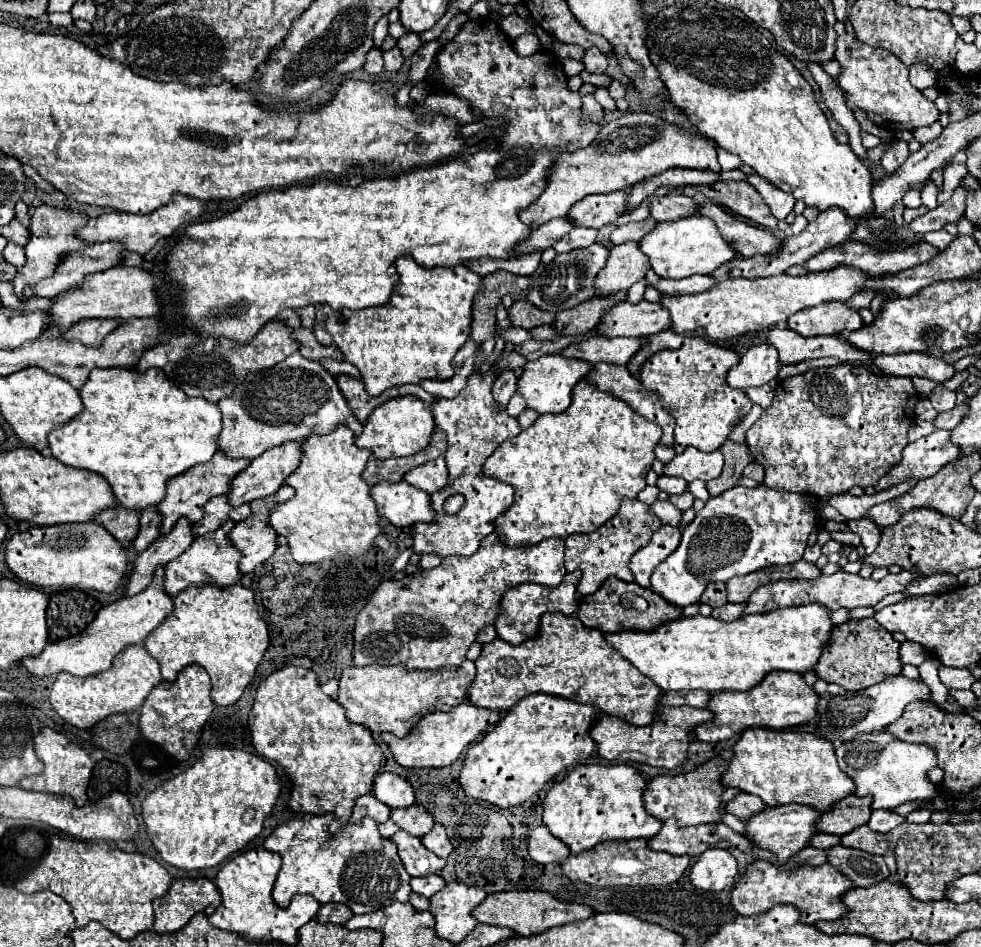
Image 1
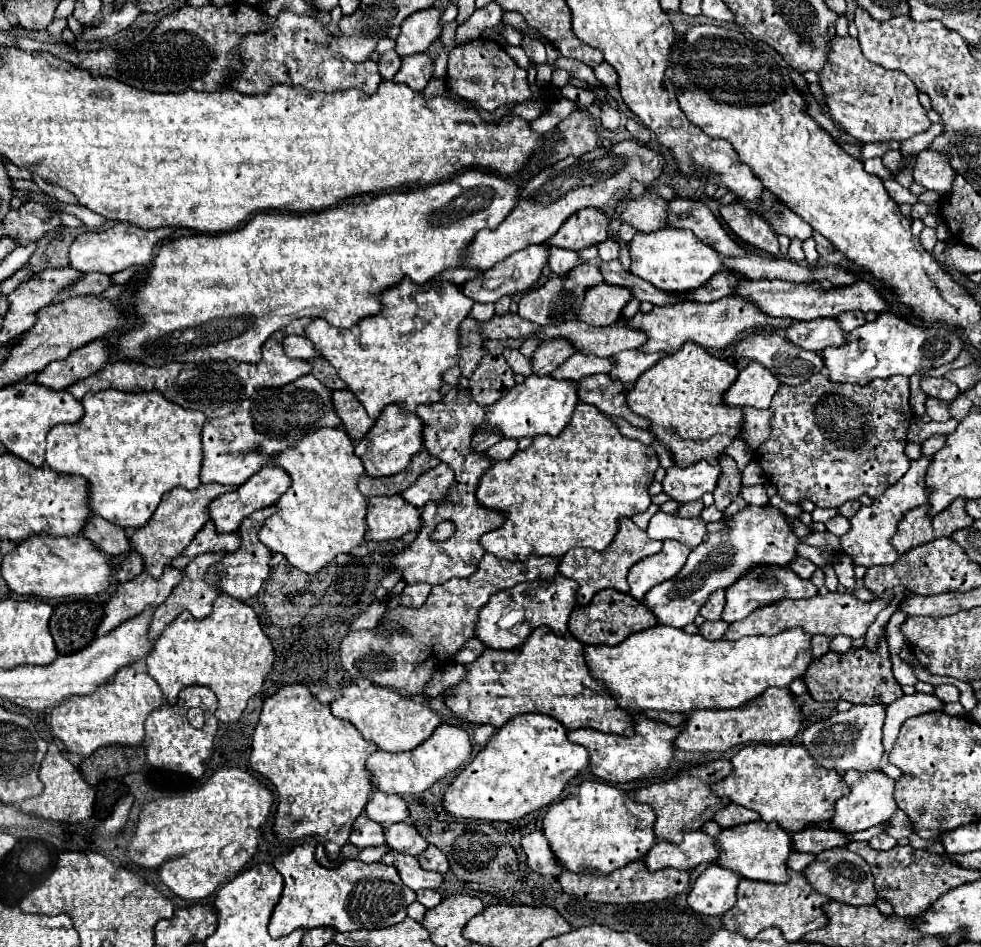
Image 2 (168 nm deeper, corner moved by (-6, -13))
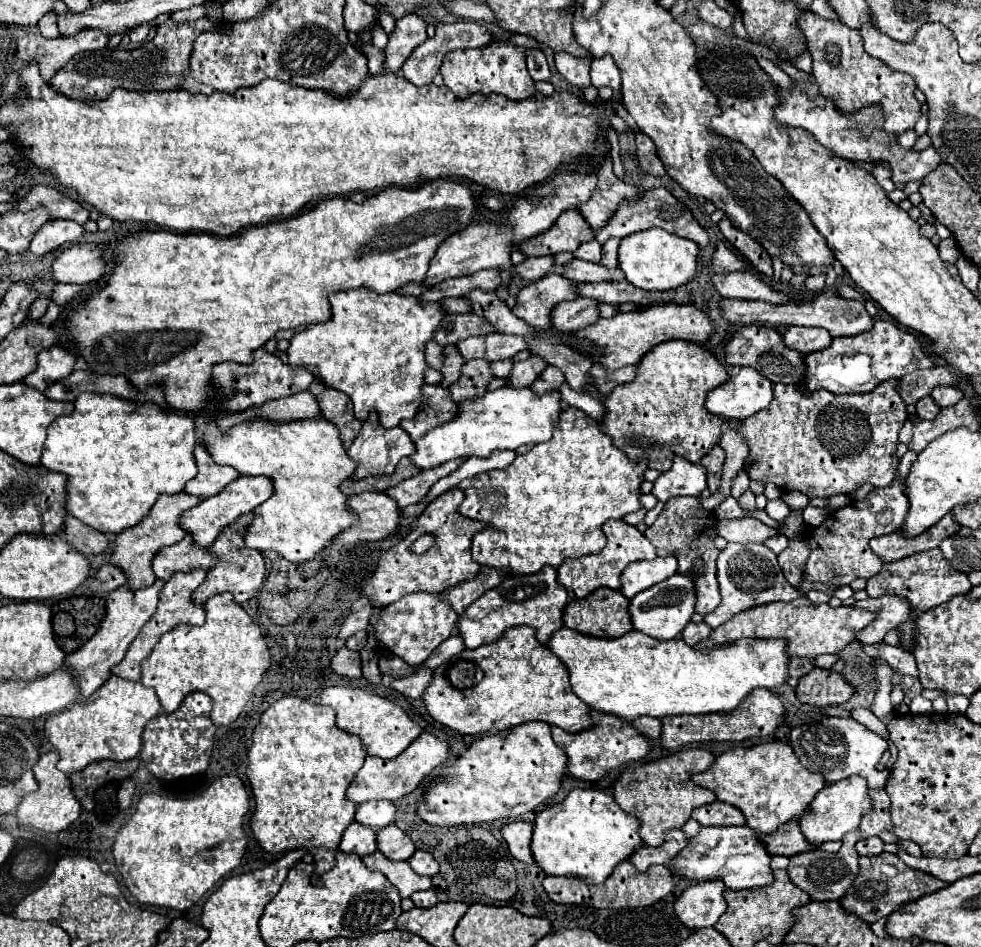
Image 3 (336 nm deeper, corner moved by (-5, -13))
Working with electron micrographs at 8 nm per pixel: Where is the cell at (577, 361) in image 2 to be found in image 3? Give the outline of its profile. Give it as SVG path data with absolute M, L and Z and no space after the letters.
M548 366L548 368L540 374L540 378L534 380L534 384L532 384L530 388L534 388L534 394L542 396L542 394L546 394L546 392L558 390L562 382L564 382L564 374L562 374L558 368Z

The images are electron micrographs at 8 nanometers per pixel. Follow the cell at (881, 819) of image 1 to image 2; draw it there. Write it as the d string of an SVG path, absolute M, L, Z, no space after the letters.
M879 834L875 838L869 840L869 844L875 848L875 850L891 850L893 846L897 846L897 840L889 834Z

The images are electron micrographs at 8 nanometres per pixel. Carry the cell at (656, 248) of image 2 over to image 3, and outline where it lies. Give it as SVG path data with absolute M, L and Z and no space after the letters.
M650 228L646 232L634 232L620 240L618 246L618 266L624 272L626 280L642 290L676 290L678 286L688 284L696 274L696 256L698 246L692 240L674 236L660 228Z

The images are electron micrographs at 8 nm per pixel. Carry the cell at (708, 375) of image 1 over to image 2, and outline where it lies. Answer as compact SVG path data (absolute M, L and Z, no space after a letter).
M687 342L687 346L675 354L667 354L661 362L639 376L635 386L627 392L627 406L651 422L651 432L671 448L679 468L687 468L699 460L717 464L717 458L721 458L725 448L739 436L739 426L743 426L743 410L739 410L739 406L727 406L723 402L723 394L737 380L737 374L739 370L733 364L713 358L701 346Z

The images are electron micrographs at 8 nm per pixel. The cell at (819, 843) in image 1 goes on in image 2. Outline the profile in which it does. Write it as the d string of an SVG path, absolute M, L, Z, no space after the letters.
M791 852L789 860L787 860L787 868L791 870L805 870L811 862L815 860L815 854L803 854L803 852Z

